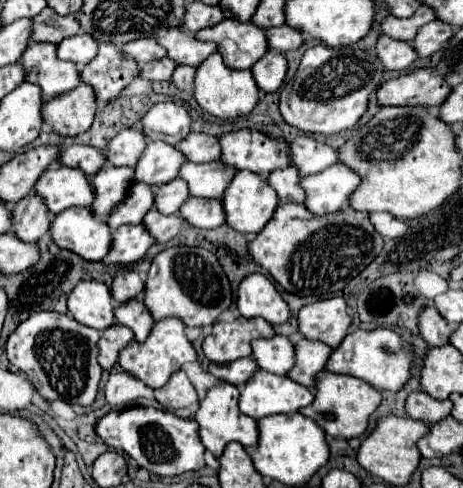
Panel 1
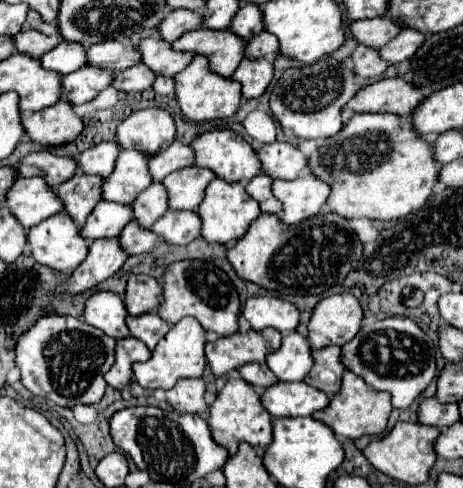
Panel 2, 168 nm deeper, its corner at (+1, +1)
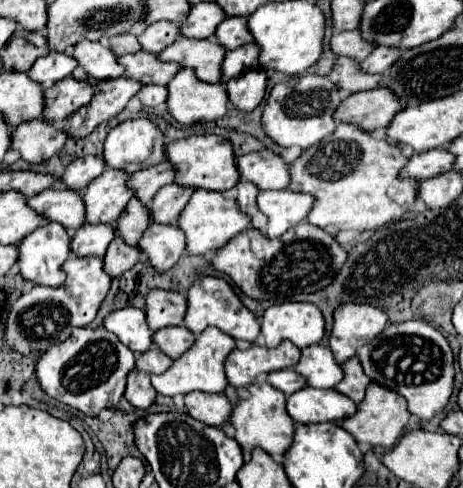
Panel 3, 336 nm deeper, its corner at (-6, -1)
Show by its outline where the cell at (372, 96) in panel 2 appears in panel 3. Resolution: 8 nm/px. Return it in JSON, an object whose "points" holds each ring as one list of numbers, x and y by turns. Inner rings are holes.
{"points":[[371,88,351,94,335,110,335,120,359,124,363,130,377,130,387,128,403,108,405,104,389,88]]}

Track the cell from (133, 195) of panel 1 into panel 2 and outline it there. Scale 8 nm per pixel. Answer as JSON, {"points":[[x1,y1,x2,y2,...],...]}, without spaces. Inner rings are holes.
{"points":[[98,202,92,214,80,228,80,236,88,240,116,238,122,228,132,220,132,206,122,206,116,202]]}

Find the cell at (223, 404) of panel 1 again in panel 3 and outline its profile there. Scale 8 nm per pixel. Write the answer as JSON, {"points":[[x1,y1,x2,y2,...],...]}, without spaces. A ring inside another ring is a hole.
{"points":[[255,382,249,388,249,396,241,398,231,412,229,422,235,426,235,440,243,450,243,460,251,460,251,450,261,446,269,454,283,454,293,442,293,420,285,412,285,394,271,388,267,382]]}

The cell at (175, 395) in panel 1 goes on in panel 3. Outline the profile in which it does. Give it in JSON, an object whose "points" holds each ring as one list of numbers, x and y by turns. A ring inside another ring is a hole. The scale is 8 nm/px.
{"points":[[189,392,185,394,185,410,207,426,221,426,229,420,231,404,225,394,211,392]]}

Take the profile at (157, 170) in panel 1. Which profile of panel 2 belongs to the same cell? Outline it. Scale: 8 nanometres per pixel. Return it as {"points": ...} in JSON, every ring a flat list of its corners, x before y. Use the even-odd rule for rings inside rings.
{"points":[[122,150,116,158,114,172,102,184,102,200,132,204,132,200,150,184,148,156,138,150]]}

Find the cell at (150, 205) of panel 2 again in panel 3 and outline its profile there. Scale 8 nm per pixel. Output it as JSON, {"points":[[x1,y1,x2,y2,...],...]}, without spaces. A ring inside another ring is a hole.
{"points":[[133,198,123,210,123,216,119,216,117,220,117,234,123,236,127,244,137,244,143,232,151,226,151,222,151,208,139,198]]}

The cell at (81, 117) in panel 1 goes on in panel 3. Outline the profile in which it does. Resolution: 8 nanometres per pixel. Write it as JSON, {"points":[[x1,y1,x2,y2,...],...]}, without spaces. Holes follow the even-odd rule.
{"points":[[39,118,23,122,13,130,11,148,19,150,23,160,41,164,43,160,49,160,53,154,57,154,65,146,67,138,69,136,67,132,63,132,61,126]]}

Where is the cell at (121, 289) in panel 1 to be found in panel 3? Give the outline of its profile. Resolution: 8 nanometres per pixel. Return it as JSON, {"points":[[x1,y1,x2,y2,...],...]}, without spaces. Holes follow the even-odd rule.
{"points":[[153,288,147,294,147,324,155,332,165,326,179,326,183,324,183,312,187,310,187,300,179,292]]}

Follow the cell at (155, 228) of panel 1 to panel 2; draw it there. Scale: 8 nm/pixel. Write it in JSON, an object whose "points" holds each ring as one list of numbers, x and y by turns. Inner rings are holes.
{"points":[[128,222,128,226,120,232,118,240,120,240,120,248,128,256,150,252,158,244,158,236,152,234,150,230,142,230,136,222]]}

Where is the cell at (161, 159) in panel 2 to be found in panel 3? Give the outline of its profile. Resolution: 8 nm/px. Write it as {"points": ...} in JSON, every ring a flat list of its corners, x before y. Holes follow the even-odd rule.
{"points":[[163,162,163,164,133,172,129,178,129,186,135,188,135,196,139,200,143,200,143,204,149,204,153,200,155,192,161,186,171,184,173,180,175,180,175,168,171,168,171,164,167,164,167,162]]}

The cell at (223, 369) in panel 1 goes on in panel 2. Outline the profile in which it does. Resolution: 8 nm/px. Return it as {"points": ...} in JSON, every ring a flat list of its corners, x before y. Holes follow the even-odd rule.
{"points":[[246,364,246,366,242,366,238,372,240,372,240,376,242,376,248,384,252,384,252,386,256,386,256,388,260,388,260,390,270,388,272,384,278,382,276,374,272,374,272,370,270,370,266,364]]}

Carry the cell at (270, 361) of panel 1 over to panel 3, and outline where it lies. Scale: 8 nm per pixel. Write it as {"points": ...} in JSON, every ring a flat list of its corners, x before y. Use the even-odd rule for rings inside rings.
{"points":[[321,344,301,348,301,360,293,370,303,376,311,388,333,388,343,378,339,364,331,356,331,350]]}

